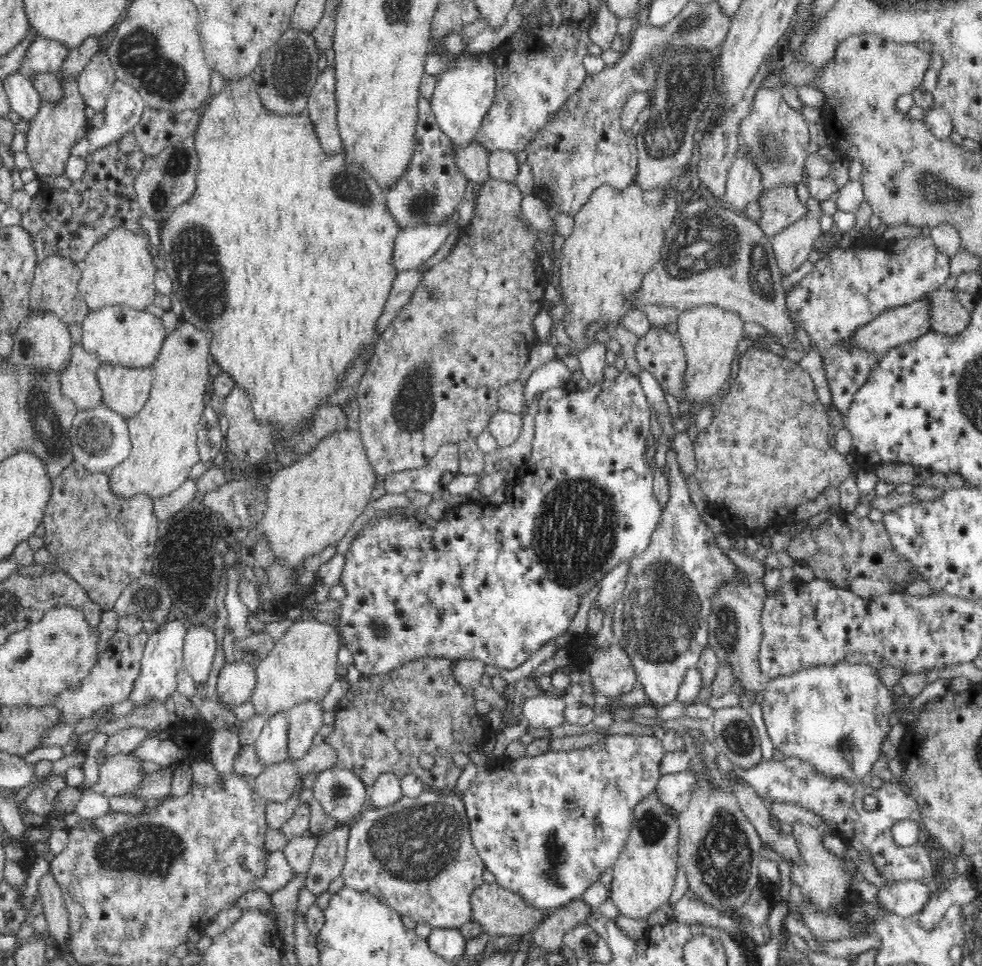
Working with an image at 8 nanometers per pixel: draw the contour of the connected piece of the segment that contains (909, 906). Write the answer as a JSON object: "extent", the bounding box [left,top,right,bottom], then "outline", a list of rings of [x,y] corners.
{"extent":[879,879,933,917],"outline":[[[922,879],[888,881],[880,888],[879,900],[887,910],[900,917],[916,917],[931,900],[933,893],[930,881]]]}

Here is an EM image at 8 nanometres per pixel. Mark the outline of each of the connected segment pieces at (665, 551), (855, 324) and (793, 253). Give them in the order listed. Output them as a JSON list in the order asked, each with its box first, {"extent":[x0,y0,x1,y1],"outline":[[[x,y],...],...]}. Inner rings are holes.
[{"extent":[612,366,749,706],"outline":[[[641,366],[638,378],[658,426],[670,442],[666,452],[670,498],[661,506],[650,544],[627,561],[626,580],[613,605],[612,628],[614,641],[634,667],[636,683],[642,684],[644,694],[659,706],[675,700],[678,687],[709,646],[708,618],[720,590],[724,586],[742,585],[749,576],[730,560],[728,545],[718,546],[716,534],[702,520],[702,512],[690,498],[674,447],[677,436],[674,406],[668,403],[662,385],[650,371]]]},{"extent":[785,233,953,458],"outline":[[[922,233],[920,236],[898,238],[894,241],[885,241],[882,238],[876,241],[860,240],[849,251],[850,254],[855,254],[854,262],[848,257],[845,259],[840,257],[838,262],[822,261],[813,264],[812,270],[802,280],[794,283],[790,290],[787,290],[786,284],[785,296],[789,315],[808,334],[808,338],[816,346],[822,359],[826,382],[832,391],[832,406],[836,407],[836,411],[842,414],[842,419],[844,419],[844,428],[836,430],[834,447],[845,458],[853,451],[852,435],[847,427],[847,414],[854,401],[854,395],[862,389],[874,370],[880,368],[881,365],[881,358],[876,357],[870,349],[853,344],[854,334],[886,310],[916,302],[924,298],[926,294],[943,288],[944,281],[950,276],[950,266],[953,262],[952,256],[938,250],[931,235],[924,236]]]},{"extent":[771,198,823,280],"outline":[[[809,198],[805,205],[804,217],[771,238],[774,256],[784,280],[808,259],[814,242],[823,233],[820,228],[820,216],[823,212],[820,204],[818,198]]]}]

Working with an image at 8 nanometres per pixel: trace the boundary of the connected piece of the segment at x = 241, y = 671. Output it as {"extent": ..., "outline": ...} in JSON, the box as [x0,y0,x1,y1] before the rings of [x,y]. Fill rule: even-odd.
{"extent":[216,662,257,705],"outline":[[[233,662],[220,668],[216,686],[221,704],[238,705],[250,701],[257,683],[255,667],[248,662]]]}

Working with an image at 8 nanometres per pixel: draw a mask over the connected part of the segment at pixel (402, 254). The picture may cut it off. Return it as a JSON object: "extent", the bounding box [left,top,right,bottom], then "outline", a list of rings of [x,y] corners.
{"extent":[391,215,458,274],"outline":[[[458,215],[450,218],[446,225],[412,226],[399,229],[391,252],[391,264],[396,274],[419,269],[428,258],[435,254],[449,235],[448,226],[458,222]]]}

